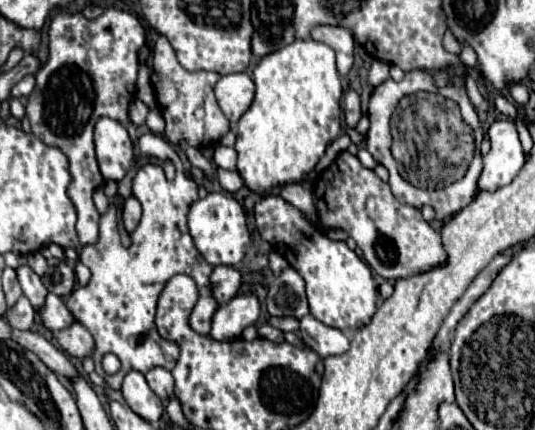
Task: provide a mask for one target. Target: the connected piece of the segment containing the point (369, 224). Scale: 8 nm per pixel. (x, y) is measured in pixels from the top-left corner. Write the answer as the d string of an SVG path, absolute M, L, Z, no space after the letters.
M342 151L316 181L314 201L320 221L326 227L348 231L362 249L366 263L384 279L408 279L448 261L440 241L440 231L432 229L416 207L398 203L390 185L372 169L360 167L360 161L346 151Z

